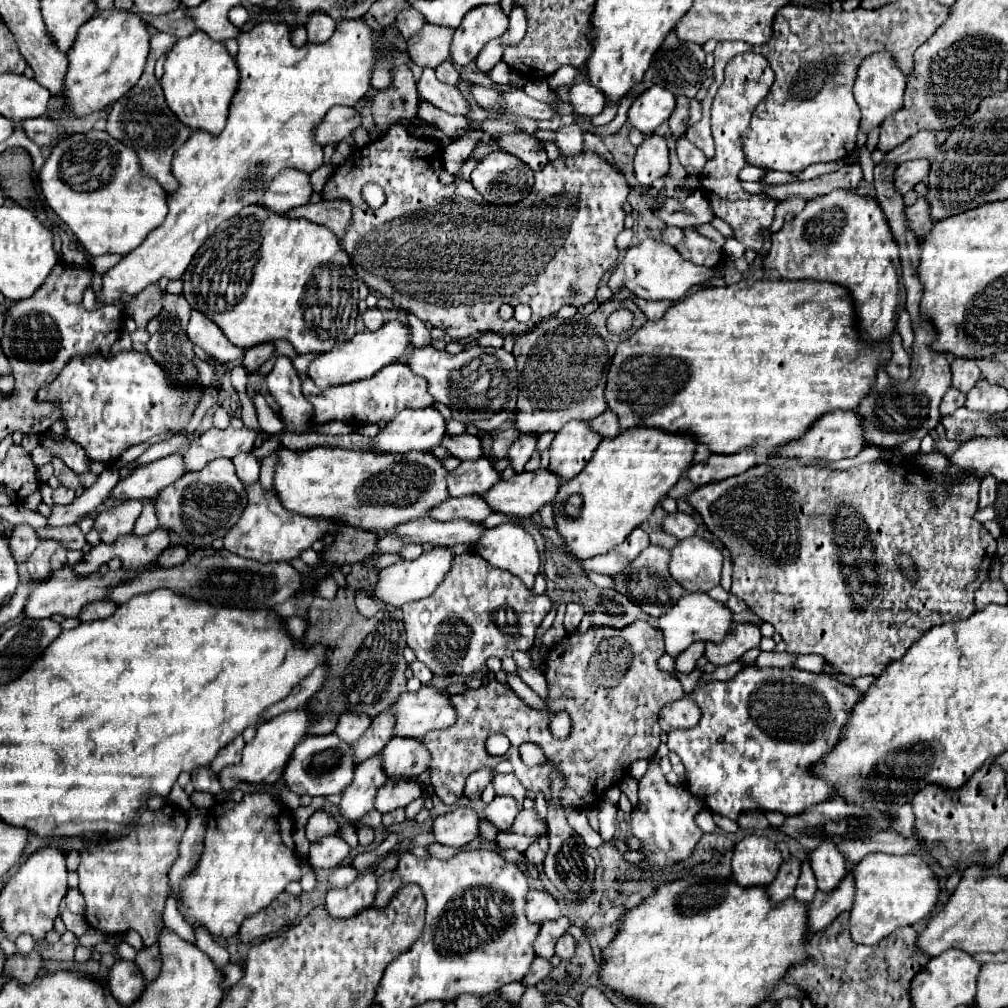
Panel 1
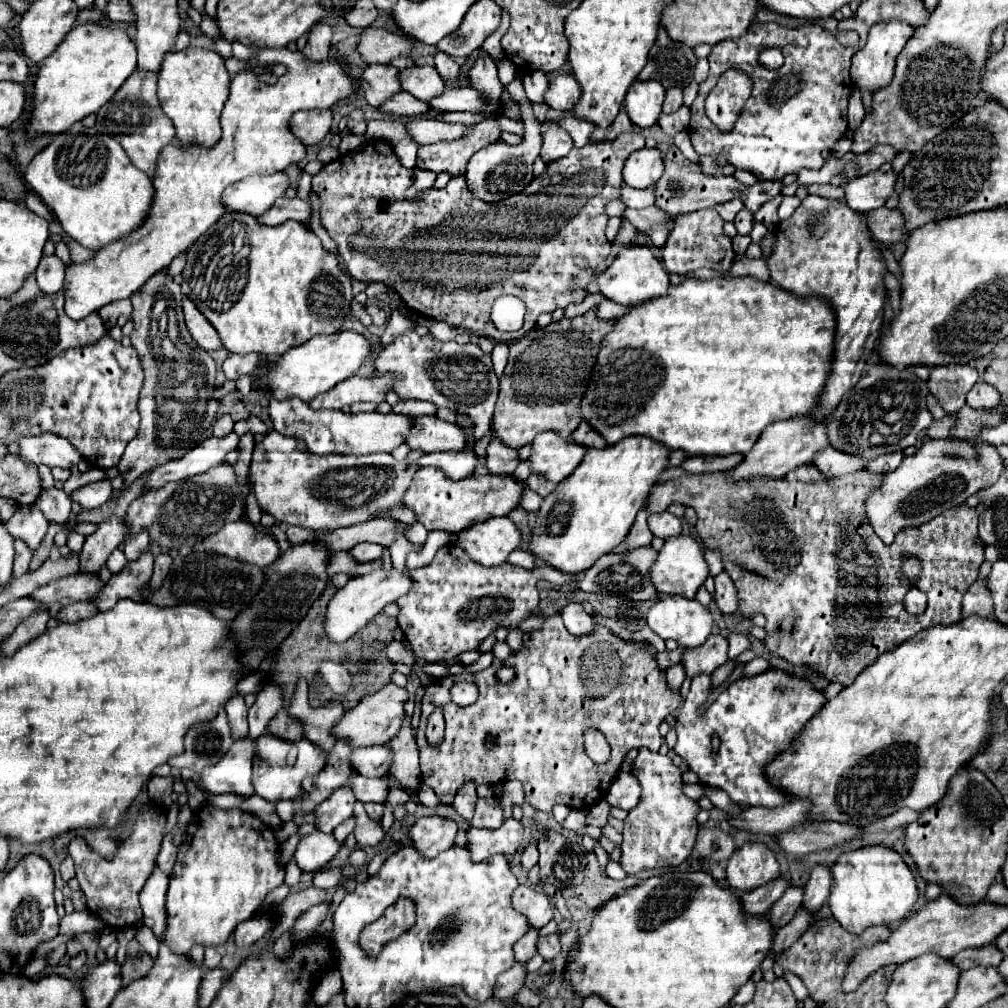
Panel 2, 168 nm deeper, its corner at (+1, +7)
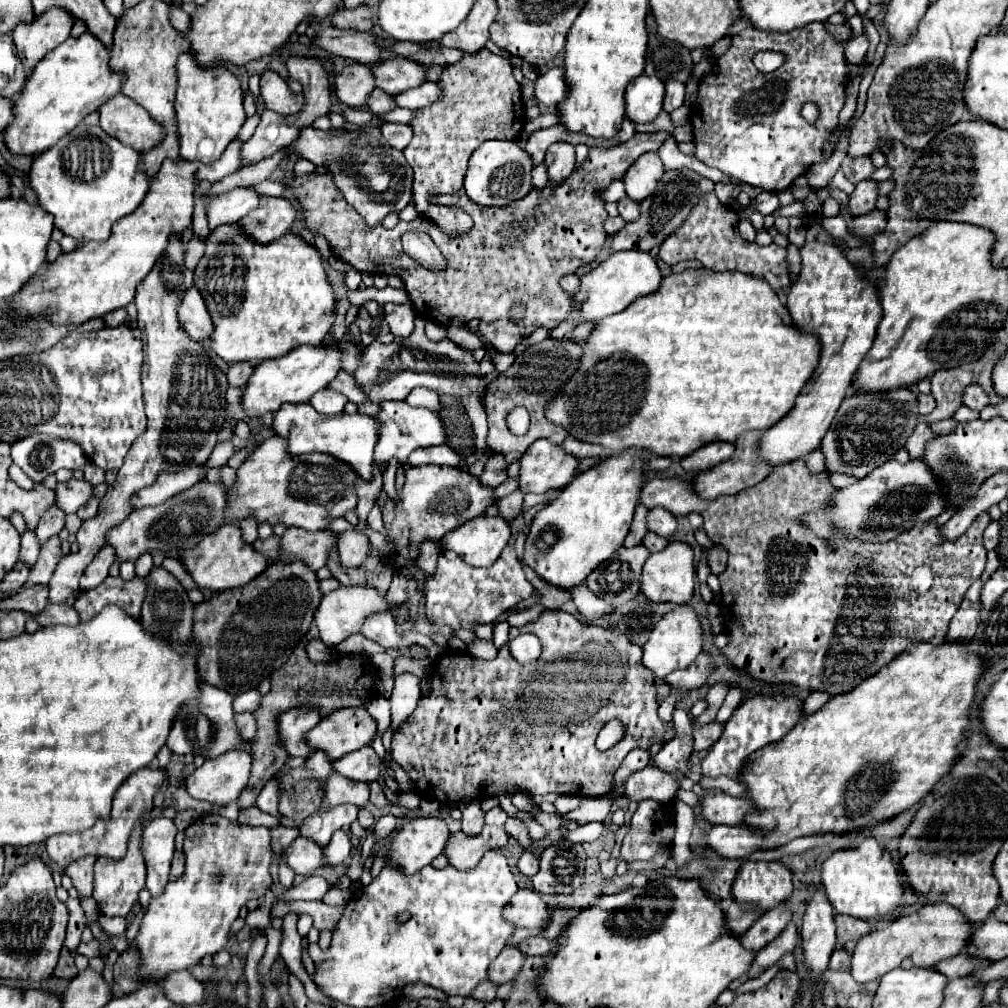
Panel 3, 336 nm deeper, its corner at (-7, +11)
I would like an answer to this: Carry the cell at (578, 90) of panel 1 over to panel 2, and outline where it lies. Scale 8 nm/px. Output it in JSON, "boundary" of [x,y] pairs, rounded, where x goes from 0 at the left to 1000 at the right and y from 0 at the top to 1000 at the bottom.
{"boundary":[[[555,73],[547,83],[545,89],[541,93],[541,103],[549,109],[555,111],[564,111],[568,109],[568,105],[574,101],[578,89],[574,85],[574,81],[568,75],[563,73]]]}

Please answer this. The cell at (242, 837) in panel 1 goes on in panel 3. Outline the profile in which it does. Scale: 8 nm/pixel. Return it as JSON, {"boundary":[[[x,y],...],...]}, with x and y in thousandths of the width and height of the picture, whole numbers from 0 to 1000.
{"boundary":[[[201,808],[191,817],[184,821],[184,867],[168,875],[158,889],[148,893],[146,905],[140,913],[138,925],[130,938],[138,944],[138,970],[142,974],[162,974],[174,962],[186,962],[199,954],[203,946],[213,946],[223,940],[227,921],[231,913],[237,909],[237,903],[251,891],[261,891],[263,883],[269,879],[267,857],[269,857],[269,837],[267,837],[267,821],[251,821],[237,819],[221,810]]]}

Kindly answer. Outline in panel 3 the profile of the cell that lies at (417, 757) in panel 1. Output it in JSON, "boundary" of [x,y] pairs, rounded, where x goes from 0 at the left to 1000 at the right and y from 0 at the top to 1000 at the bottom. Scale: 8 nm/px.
{"boundary":[[[360,740],[330,756],[330,764],[352,776],[368,776],[378,768],[378,754],[368,740]]]}

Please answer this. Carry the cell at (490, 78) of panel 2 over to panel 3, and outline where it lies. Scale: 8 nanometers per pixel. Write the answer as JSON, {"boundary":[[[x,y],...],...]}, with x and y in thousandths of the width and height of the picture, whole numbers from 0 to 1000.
{"boundary":[[[485,50],[459,56],[455,62],[441,65],[434,79],[439,95],[424,107],[412,109],[406,125],[410,127],[410,139],[400,149],[402,159],[412,169],[410,192],[412,208],[416,214],[432,218],[432,222],[443,234],[459,234],[467,228],[467,222],[459,224],[459,210],[434,206],[426,200],[426,192],[449,192],[459,187],[459,175],[463,171],[465,155],[477,141],[483,139],[513,139],[521,123],[521,107],[517,101],[517,87],[509,77],[509,65],[503,58],[491,56]]]}

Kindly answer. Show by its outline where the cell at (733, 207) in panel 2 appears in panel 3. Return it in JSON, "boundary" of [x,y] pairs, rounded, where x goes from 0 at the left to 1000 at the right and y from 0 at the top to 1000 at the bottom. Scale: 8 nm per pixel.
{"boundary":[[[755,190],[755,192],[751,194],[751,198],[747,200],[747,204],[739,206],[737,212],[739,212],[739,216],[745,216],[745,212],[751,208],[751,210],[755,210],[757,214],[761,214],[761,212],[767,212],[773,204],[775,204],[775,202],[773,202],[773,196],[771,196],[769,190]]]}

